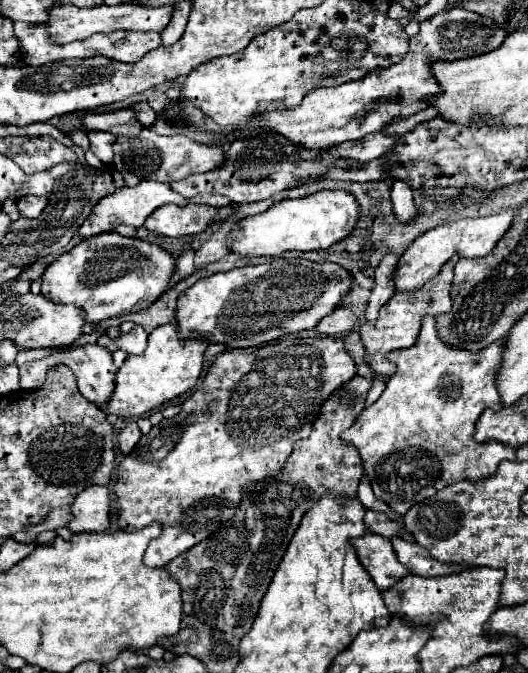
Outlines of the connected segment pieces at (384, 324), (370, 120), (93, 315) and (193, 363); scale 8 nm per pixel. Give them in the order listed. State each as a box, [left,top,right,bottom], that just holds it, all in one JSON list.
[[359,257,461,377],[259,7,507,149],[41,231,175,323],[103,323,207,417]]

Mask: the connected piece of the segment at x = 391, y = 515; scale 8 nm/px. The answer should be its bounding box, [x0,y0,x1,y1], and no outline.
[357,475,399,520]

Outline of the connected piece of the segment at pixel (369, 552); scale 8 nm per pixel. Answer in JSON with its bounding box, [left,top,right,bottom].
[351,533,407,591]

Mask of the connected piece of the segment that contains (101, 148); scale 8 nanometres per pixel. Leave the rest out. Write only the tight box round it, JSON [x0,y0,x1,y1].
[89,131,115,163]

